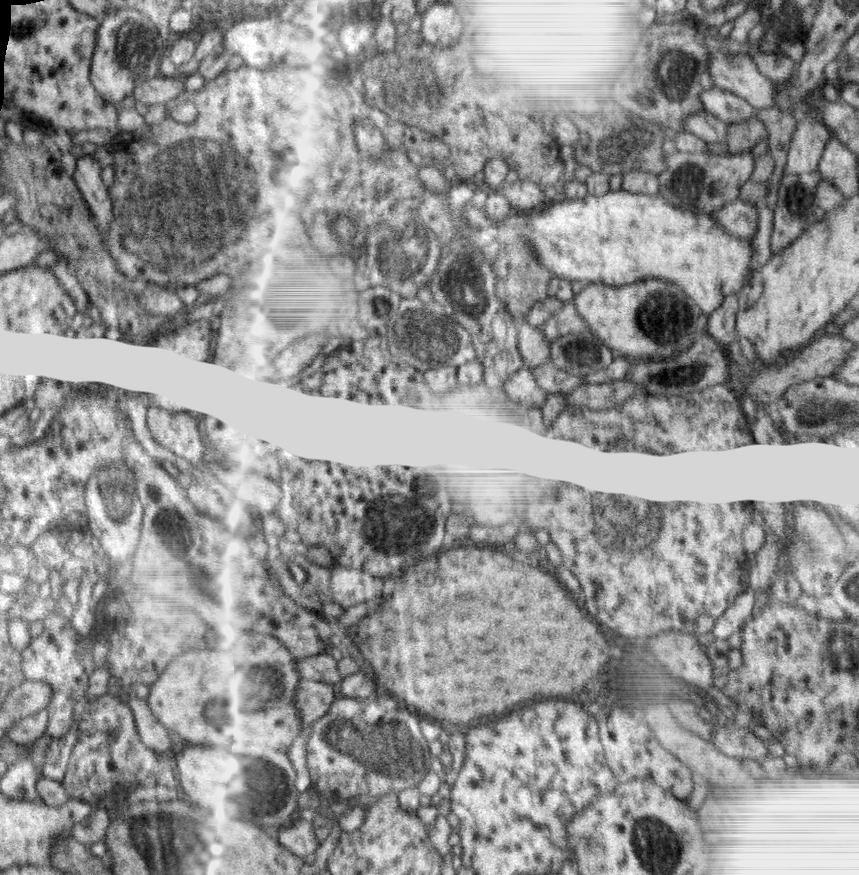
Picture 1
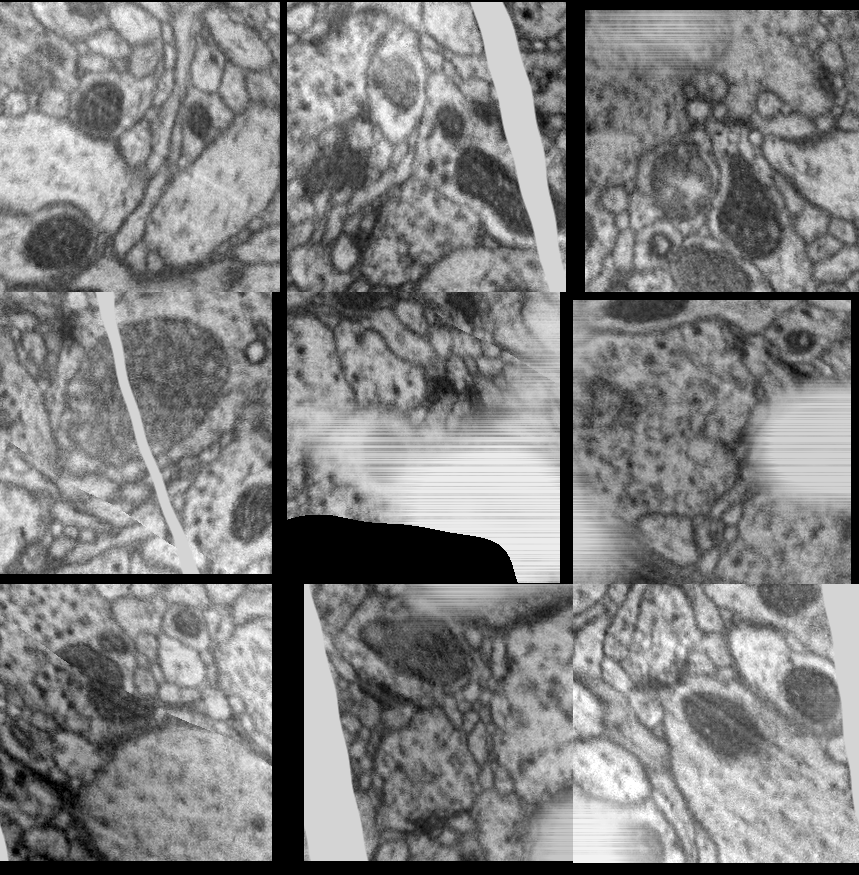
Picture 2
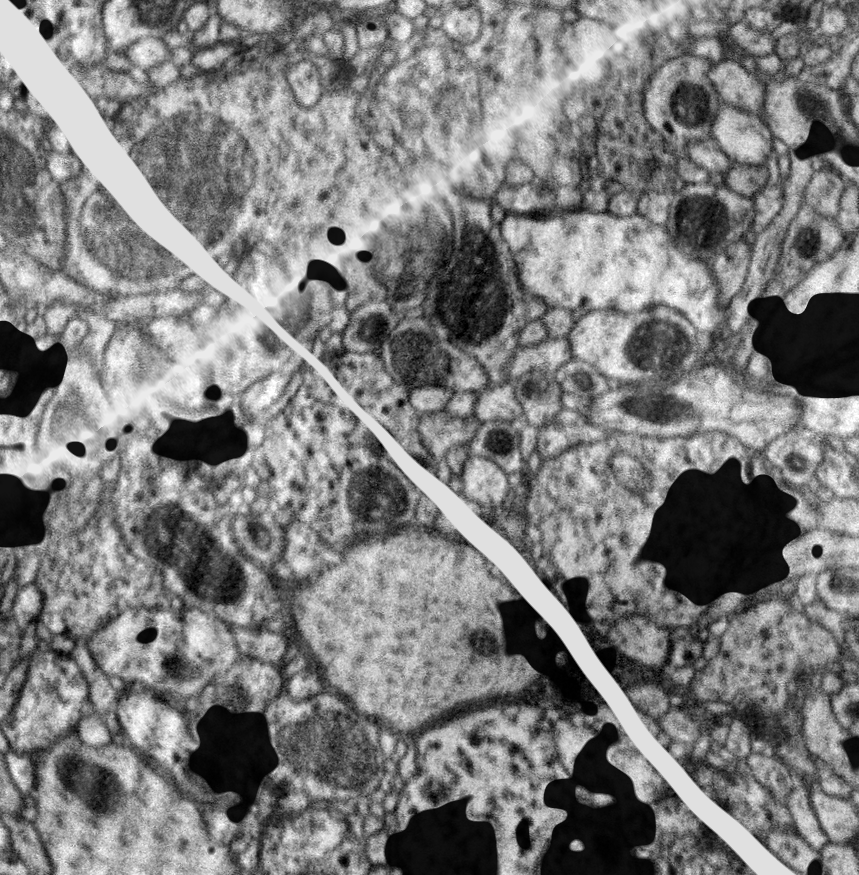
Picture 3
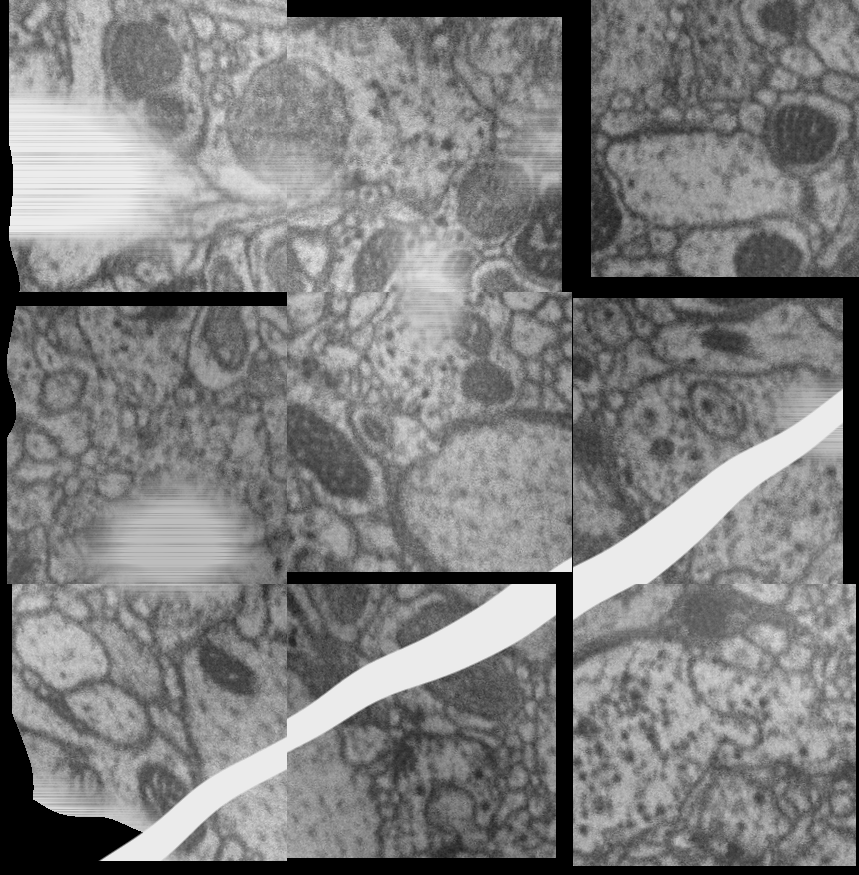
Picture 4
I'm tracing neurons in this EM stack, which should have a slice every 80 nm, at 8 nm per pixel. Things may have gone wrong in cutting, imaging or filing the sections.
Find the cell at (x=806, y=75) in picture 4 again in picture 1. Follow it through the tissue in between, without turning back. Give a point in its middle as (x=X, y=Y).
(x=711, y=129)

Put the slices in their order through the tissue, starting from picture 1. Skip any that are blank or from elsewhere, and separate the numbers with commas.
1, 2, 3, 4

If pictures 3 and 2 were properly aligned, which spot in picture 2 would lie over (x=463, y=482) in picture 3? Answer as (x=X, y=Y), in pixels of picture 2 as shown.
(x=158, y=664)

